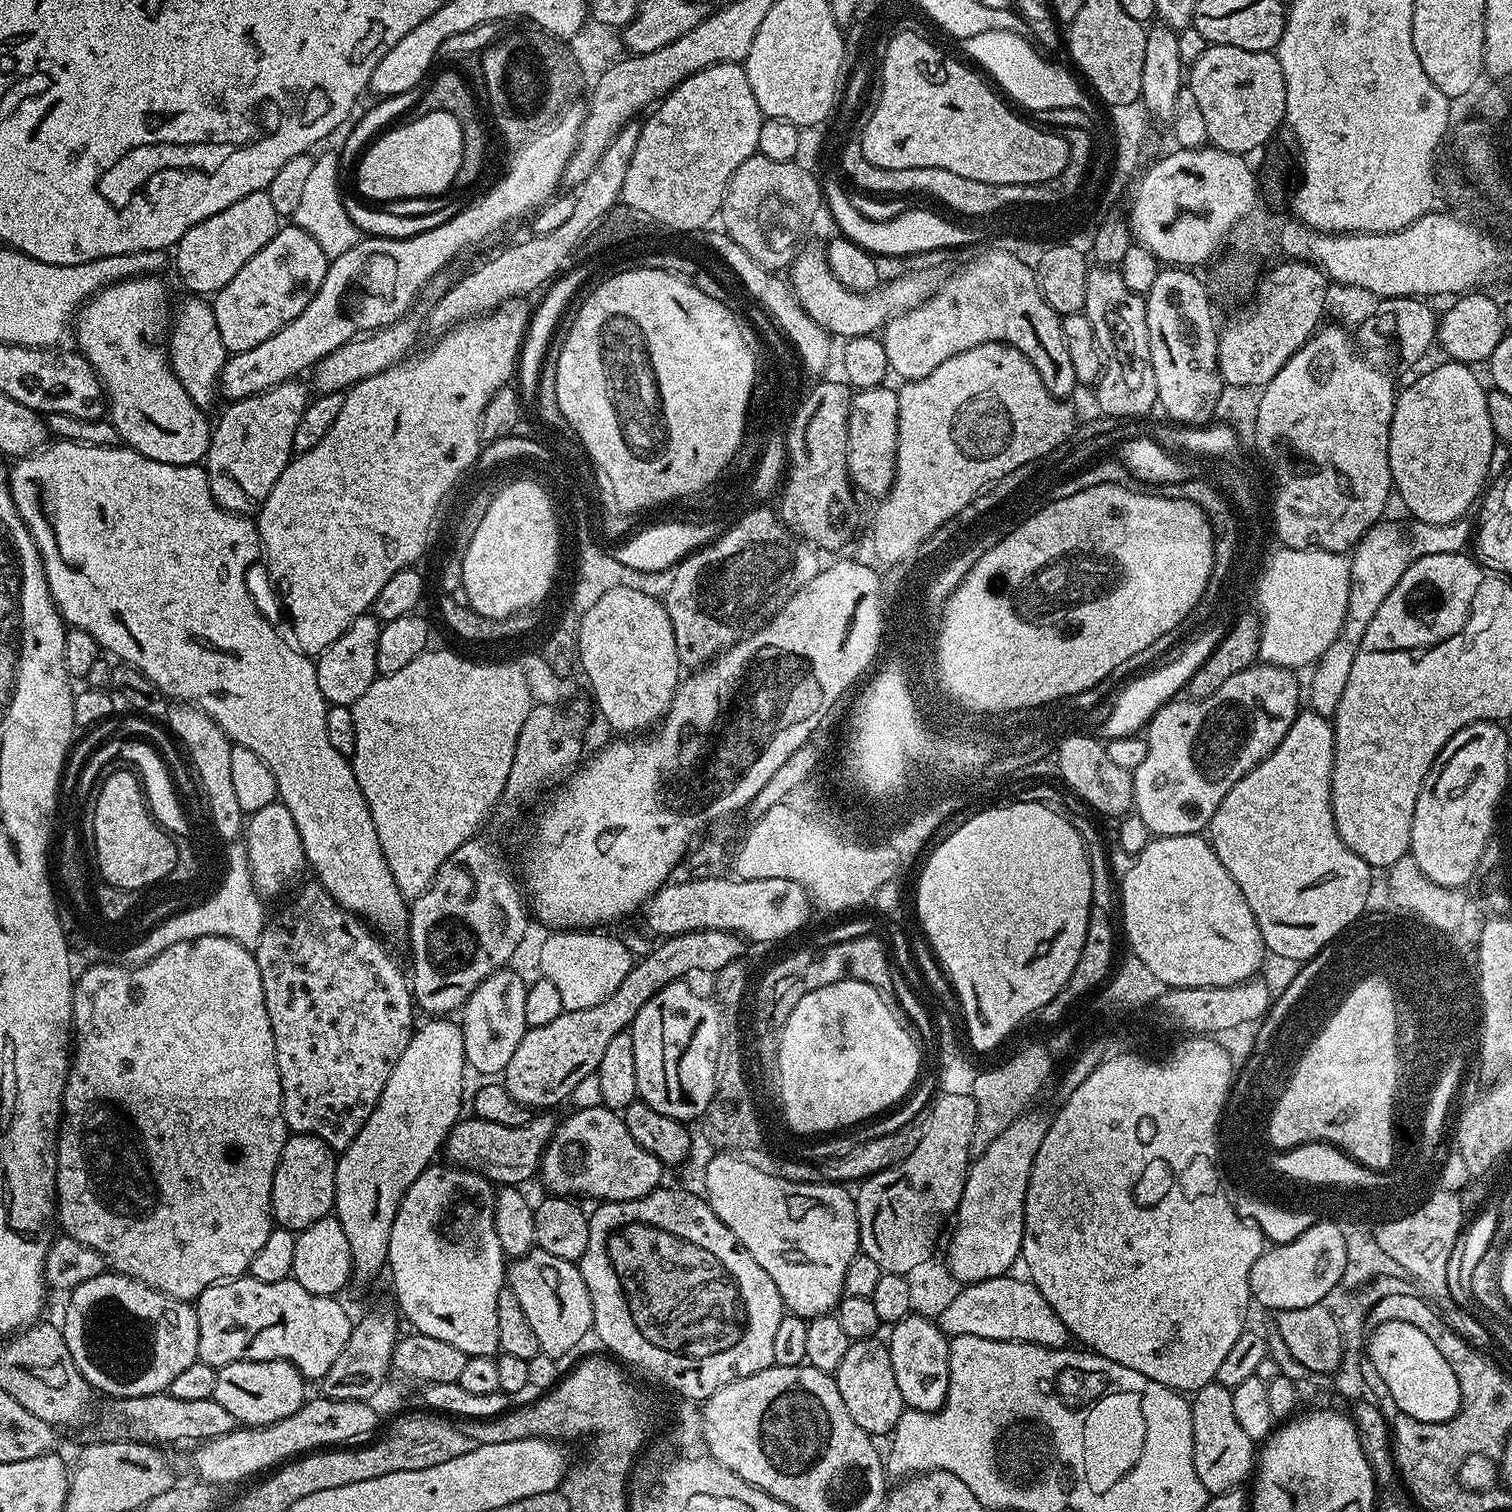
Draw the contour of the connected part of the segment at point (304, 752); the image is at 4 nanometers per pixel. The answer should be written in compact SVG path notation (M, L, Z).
M57 439L27 456L19 457L11 465L10 483L12 501L38 546L52 600L63 616L65 625L86 630L86 634L95 638L105 653L113 652L117 661L146 674L146 678L150 678L150 682L154 682L154 686L158 686L165 697L202 709L207 716L214 718L214 722L218 722L233 745L254 750L254 754L258 754L258 758L262 758L262 762L266 762L274 774L279 803L286 805L294 817L294 826L298 826L298 834L302 838L304 859L307 867L316 871L320 879L317 880L319 887L325 888L347 912L354 913L371 925L381 937L403 937L408 931L410 904L402 890L398 890L398 882L394 882L390 866L386 866L386 854L382 854L382 842L378 842L374 818L370 818L368 803L354 778L349 757L338 754L330 742L330 734L326 734L326 714L330 705L324 699L322 690L318 690L316 665L287 639L284 641L252 601L252 592L247 584L248 567L262 556L260 533L256 531L255 523L247 515L227 512L225 508L217 506L208 485L208 473L200 464L154 462L127 446L98 448L95 444L75 444L72 440Z

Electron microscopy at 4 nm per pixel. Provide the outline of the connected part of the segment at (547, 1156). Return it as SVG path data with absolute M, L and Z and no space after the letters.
M599 1106L572 1114L557 1123L540 1159L538 1176L544 1179L551 1195L593 1196L596 1202L611 1202L637 1200L661 1187L665 1165L630 1138L630 1130L626 1130L626 1122L619 1111Z

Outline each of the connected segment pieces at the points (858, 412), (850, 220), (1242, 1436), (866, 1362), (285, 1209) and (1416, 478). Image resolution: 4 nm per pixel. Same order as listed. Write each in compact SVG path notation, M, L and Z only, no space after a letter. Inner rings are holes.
M895 387L861 388L851 397L846 426L846 466L857 493L883 498L896 477L898 450L898 402Z
M834 176L823 177L821 189L826 208L829 208L831 216L841 230L839 233L875 256L882 258L883 256L910 256L938 249L954 250L954 242L964 242L974 238L966 230L960 230L960 228L952 230L938 218L924 212L916 212L911 207L888 221L872 221L854 208L849 193L844 192Z
M1213 1382L1191 1393L1190 1403L1194 1426L1194 1470L1198 1470L1202 1486L1206 1486L1209 1497L1237 1491L1240 1483L1253 1475L1258 1448L1235 1418L1232 1390Z
M883 1339L851 1341L842 1358L842 1366L834 1373L838 1386L838 1394L842 1394L842 1402L846 1402L846 1410L850 1410L850 1418L862 1426L869 1436L880 1438L880 1435L891 1433L898 1418L906 1410L904 1399L898 1391L898 1382L894 1378L894 1366L890 1366L888 1345Z
M289 1135L284 1143L284 1149L280 1155L278 1166L274 1170L274 1182L272 1183L272 1218L281 1228L288 1228L294 1233L300 1233L303 1228L318 1222L322 1217L333 1211L336 1202L336 1177L337 1153L322 1138L317 1136Z
M1443 363L1422 373L1409 388L1399 389L1388 434L1388 457L1395 495L1400 495L1401 502L1408 507L1409 517L1427 524L1445 524L1469 515L1468 507L1472 503L1473 507L1485 491L1492 451L1498 447L1490 426L1490 410L1486 410L1486 388L1472 373L1475 371L1466 364Z

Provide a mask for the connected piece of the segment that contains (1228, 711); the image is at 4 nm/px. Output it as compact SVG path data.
M1257 662L1252 667L1242 670L1238 674L1234 674L1234 678L1227 680L1223 686L1218 686L1218 690L1214 690L1214 694L1210 694L1210 698L1202 698L1201 700L1173 698L1157 710L1146 725L1146 739L1148 742L1146 759L1142 761L1142 766L1138 766L1132 772L1132 803L1134 805L1134 812L1135 815L1142 818L1142 821L1146 824L1153 837L1190 836L1203 833L1207 829L1208 823L1212 821L1214 814L1218 810L1218 806L1222 802L1222 798L1226 798L1226 794L1244 775L1250 770L1254 770L1254 766L1258 766L1258 762L1262 762L1280 745L1282 738L1286 738L1286 730L1290 730L1290 726L1296 721L1297 716L1300 715L1302 711L1302 705L1300 705L1300 700L1302 704L1302 684L1296 681L1296 676L1297 673L1295 671L1287 668Z

